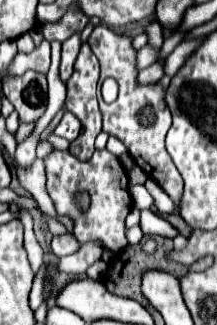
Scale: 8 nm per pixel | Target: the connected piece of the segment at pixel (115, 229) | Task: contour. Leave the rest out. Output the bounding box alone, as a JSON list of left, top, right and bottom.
[44,149,132,253]

